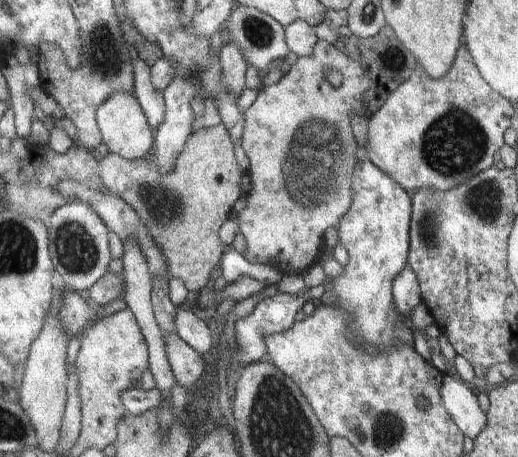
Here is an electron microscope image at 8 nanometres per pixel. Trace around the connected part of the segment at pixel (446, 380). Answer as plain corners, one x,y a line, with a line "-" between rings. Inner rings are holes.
454,373
444,374
441,397
460,432
473,440
484,430
487,416
480,408
477,396

